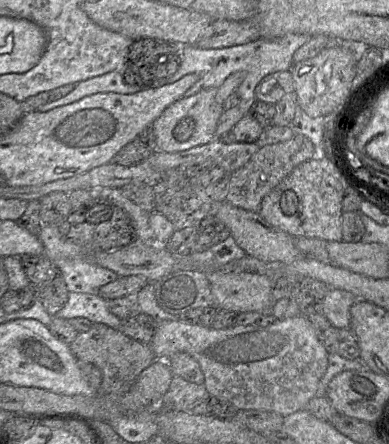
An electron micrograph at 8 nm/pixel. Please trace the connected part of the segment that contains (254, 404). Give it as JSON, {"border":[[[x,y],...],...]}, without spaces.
{"border":[[[299,314],[273,324],[261,327],[233,325],[223,329],[205,327],[200,323],[188,324],[179,318],[156,323],[156,330],[150,348],[158,360],[166,361],[177,352],[186,352],[196,359],[204,374],[204,385],[208,393],[225,399],[238,410],[265,410],[288,416],[303,410],[316,396],[318,383],[328,366],[328,352],[317,338],[316,332],[307,317]]]}

